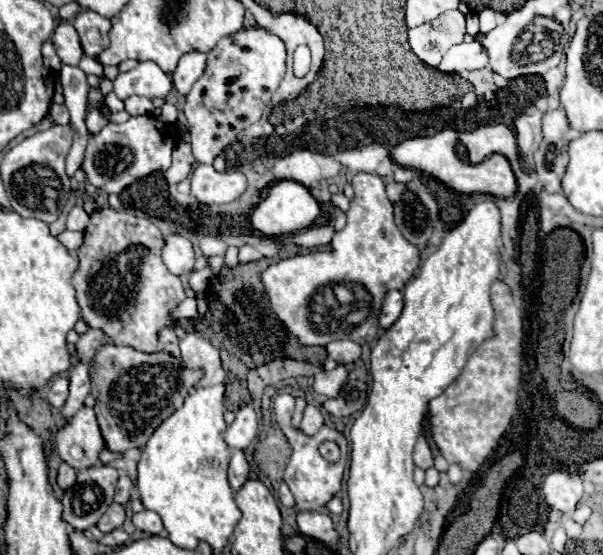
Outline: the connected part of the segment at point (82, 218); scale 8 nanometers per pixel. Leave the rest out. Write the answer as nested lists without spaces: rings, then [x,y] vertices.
[[[72,207],[72,211],[70,211],[68,217],[66,217],[66,229],[72,229],[72,231],[84,231],[86,225],[88,225],[88,215],[84,213],[84,209]]]

